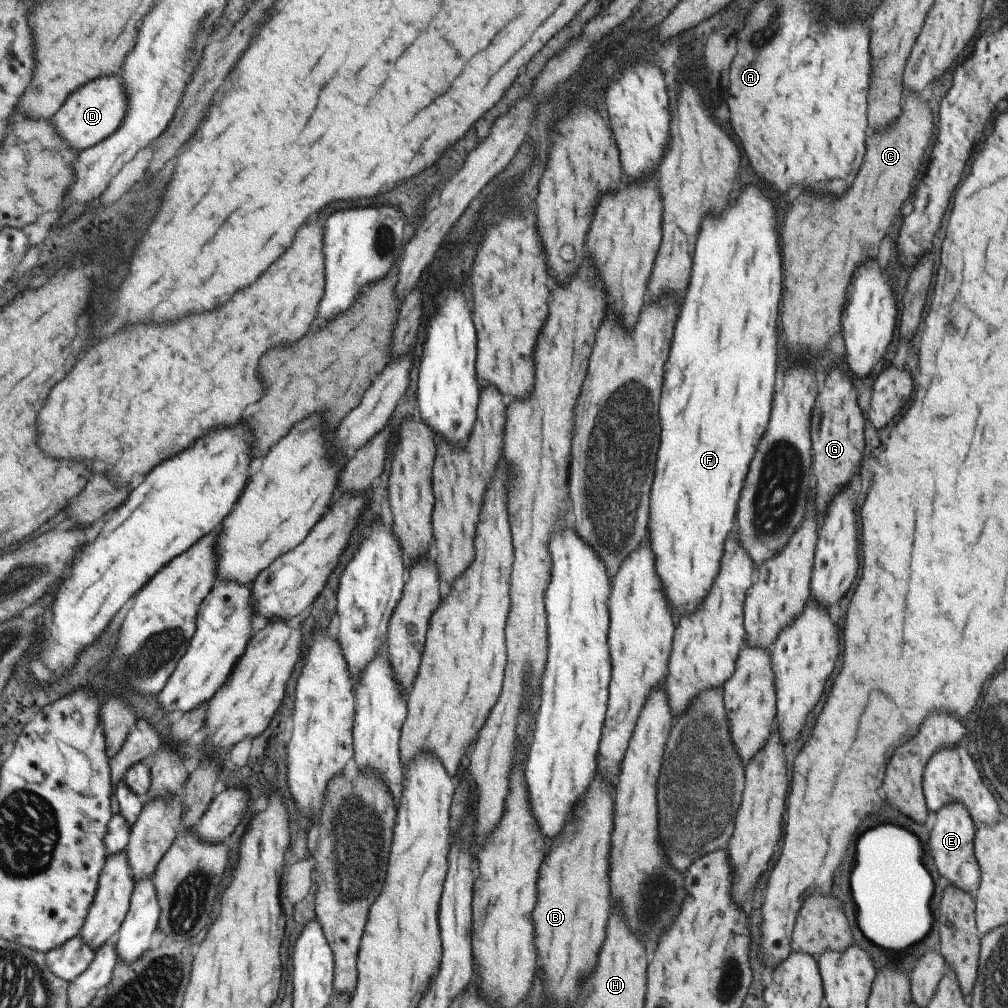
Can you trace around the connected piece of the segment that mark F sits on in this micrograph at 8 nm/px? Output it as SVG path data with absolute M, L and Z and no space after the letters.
M745 188L721 218L703 218L693 250L691 280L675 320L659 400L661 444L649 494L647 538L655 556L655 574L665 588L671 612L693 612L717 576L723 540L731 532L739 490L757 442L765 432L777 370L777 314L781 264L775 216L769 198Z

